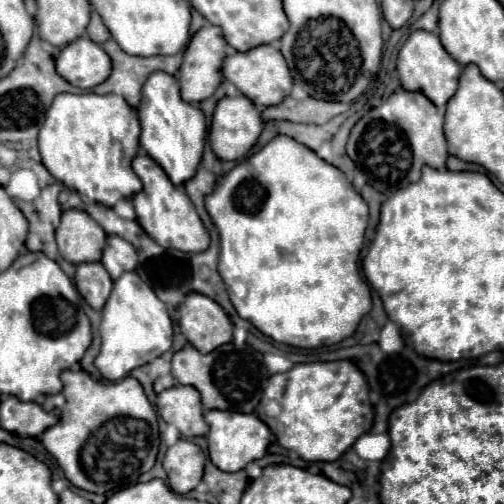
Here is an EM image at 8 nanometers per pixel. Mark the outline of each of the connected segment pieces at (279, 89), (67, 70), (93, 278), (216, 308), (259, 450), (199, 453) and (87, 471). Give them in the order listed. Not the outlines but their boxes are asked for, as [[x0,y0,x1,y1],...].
[[223,44,291,108],[55,38,111,88],[75,262,113,310],[179,292,231,352],[205,410,271,472],[163,440,203,494],[39,370,159,494]]

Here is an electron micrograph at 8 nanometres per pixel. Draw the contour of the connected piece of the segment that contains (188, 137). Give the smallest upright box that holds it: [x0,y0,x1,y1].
[137,72,207,186]

